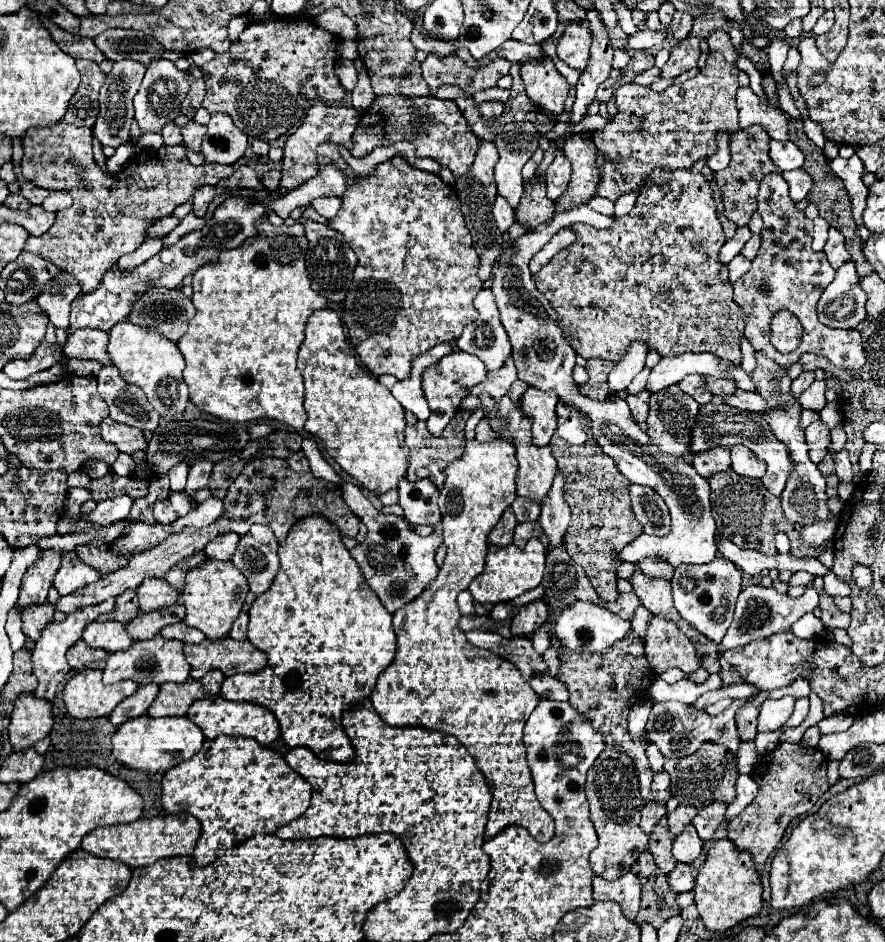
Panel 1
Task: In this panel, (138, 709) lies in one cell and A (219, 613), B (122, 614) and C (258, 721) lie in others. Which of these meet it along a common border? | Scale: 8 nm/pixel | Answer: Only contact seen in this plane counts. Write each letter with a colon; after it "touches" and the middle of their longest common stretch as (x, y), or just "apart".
A: apart
B: apart
C: apart

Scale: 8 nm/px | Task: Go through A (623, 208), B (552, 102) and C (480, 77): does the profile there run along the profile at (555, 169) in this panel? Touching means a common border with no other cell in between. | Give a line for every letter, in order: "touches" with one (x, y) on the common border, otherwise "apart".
A: apart
B: apart
C: apart

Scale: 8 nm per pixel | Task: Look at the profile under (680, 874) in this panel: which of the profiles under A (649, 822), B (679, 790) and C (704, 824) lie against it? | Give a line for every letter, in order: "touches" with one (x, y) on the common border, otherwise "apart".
A: apart
B: apart
C: apart

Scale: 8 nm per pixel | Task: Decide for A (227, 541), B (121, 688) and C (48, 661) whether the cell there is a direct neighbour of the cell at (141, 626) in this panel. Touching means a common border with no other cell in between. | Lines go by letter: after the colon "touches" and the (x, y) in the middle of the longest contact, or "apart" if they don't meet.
A: apart
B: apart
C: apart

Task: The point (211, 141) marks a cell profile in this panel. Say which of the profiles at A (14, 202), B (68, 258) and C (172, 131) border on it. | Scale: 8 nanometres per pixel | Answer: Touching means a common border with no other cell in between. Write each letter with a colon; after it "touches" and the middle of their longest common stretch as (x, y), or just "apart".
A: apart
B: touches (218, 163)
C: apart

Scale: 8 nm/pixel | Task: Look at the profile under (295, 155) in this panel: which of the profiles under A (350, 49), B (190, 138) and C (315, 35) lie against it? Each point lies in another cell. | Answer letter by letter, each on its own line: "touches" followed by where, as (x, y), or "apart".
A: apart
B: apart
C: touches (318, 102)

